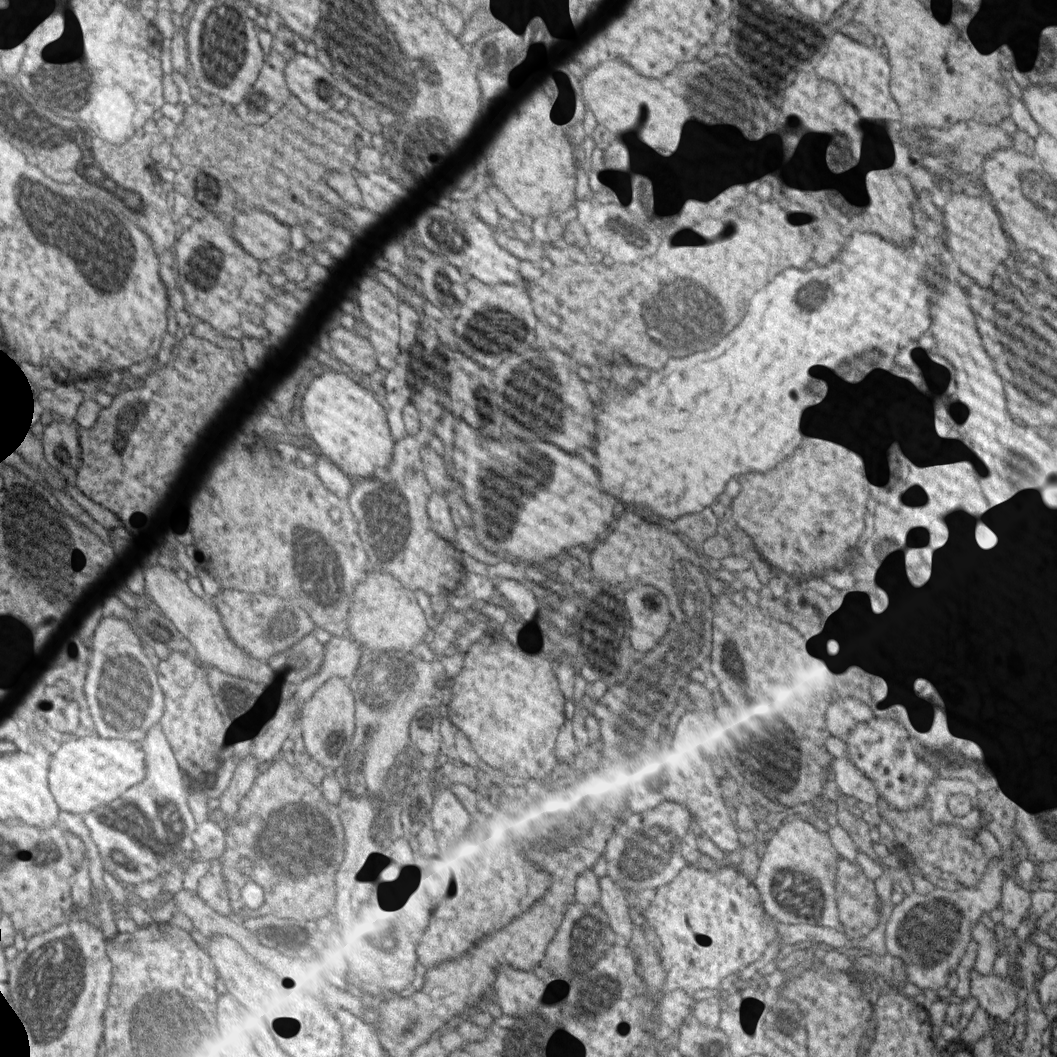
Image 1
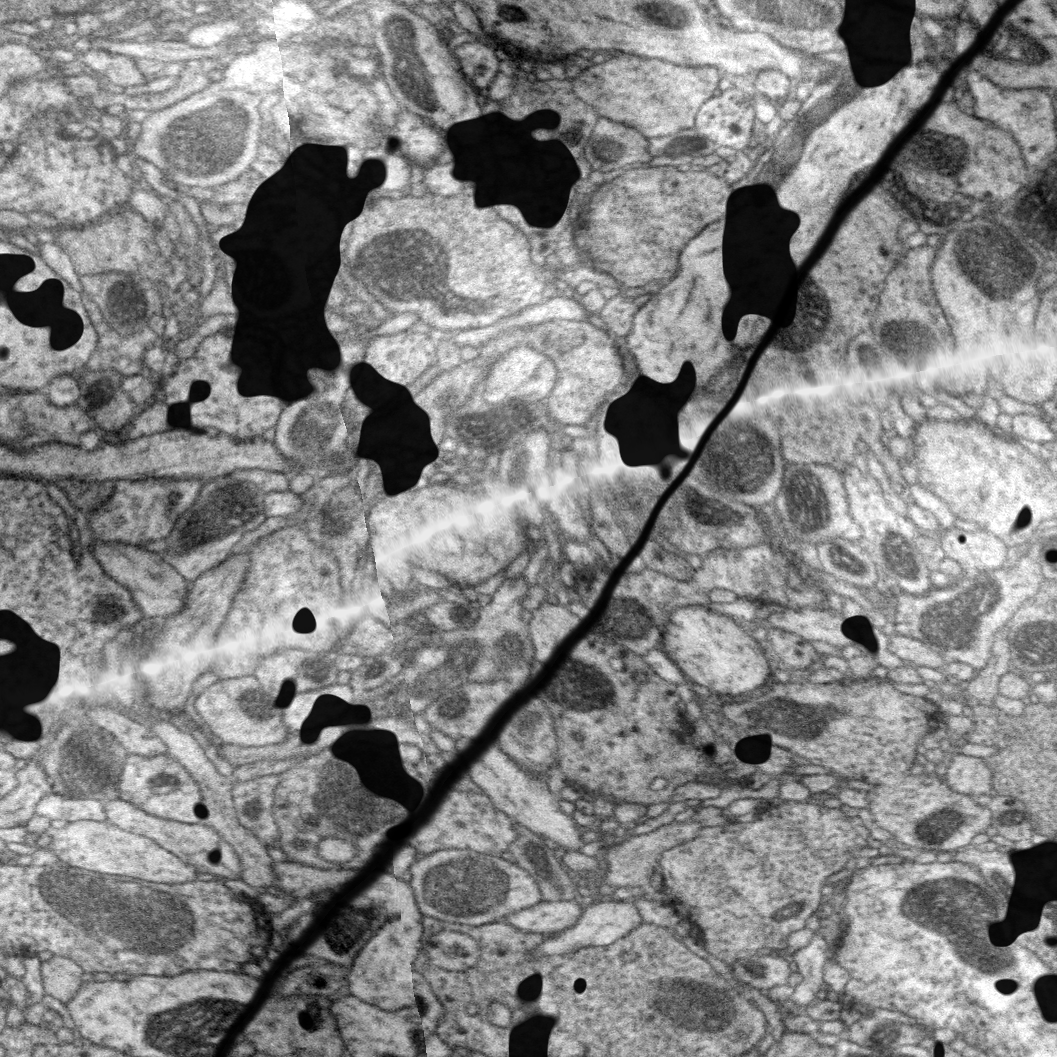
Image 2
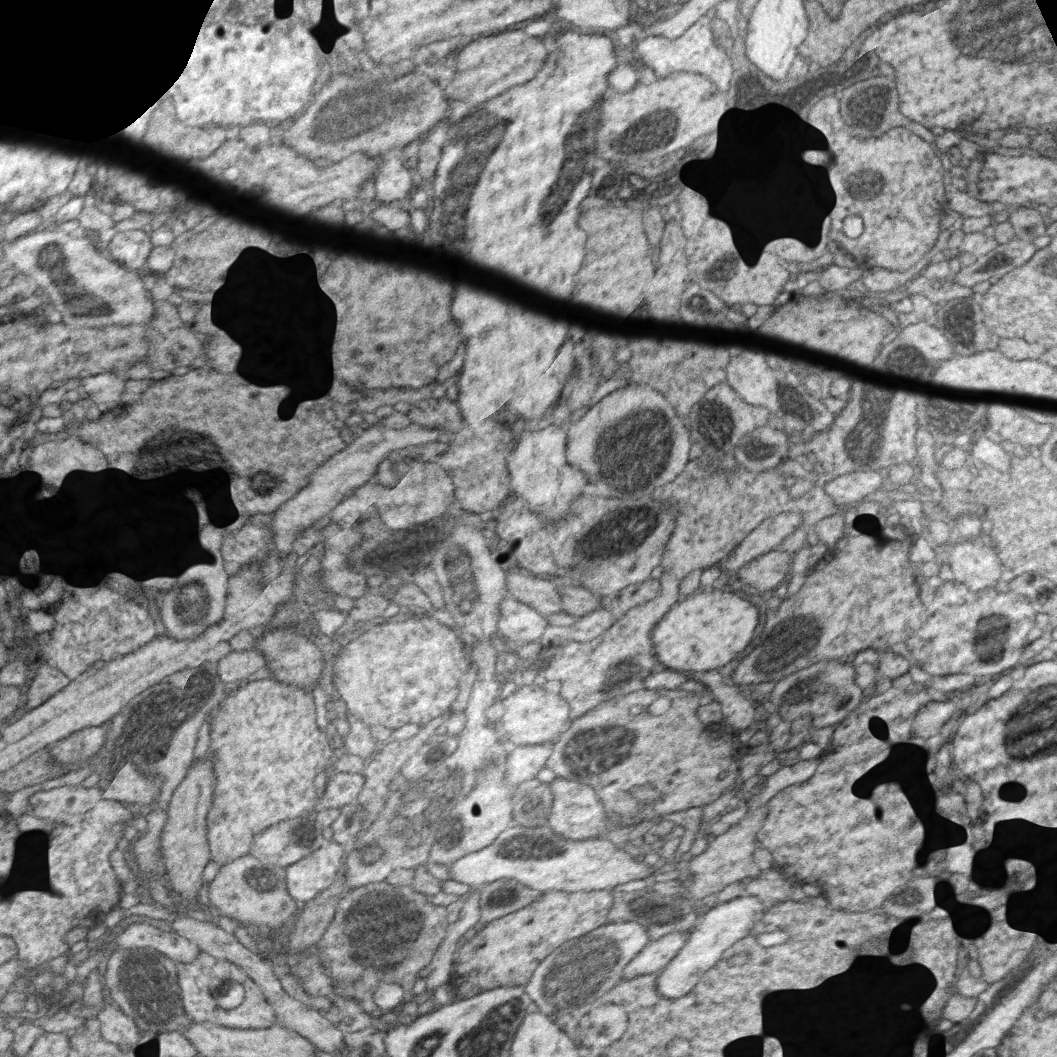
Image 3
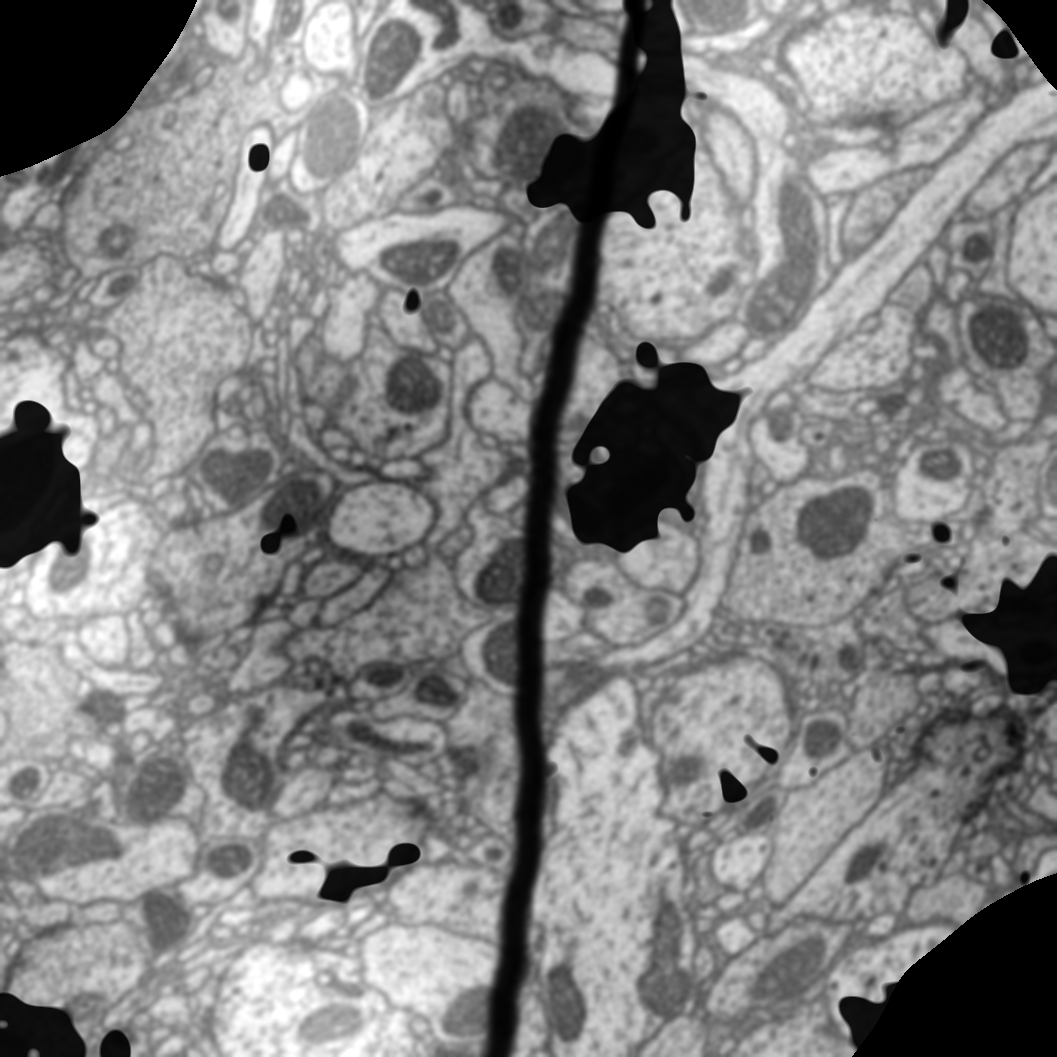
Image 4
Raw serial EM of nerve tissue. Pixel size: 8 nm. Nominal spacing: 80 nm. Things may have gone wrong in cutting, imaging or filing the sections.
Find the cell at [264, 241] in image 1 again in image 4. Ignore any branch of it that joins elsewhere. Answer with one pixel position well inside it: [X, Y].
[105, 639]

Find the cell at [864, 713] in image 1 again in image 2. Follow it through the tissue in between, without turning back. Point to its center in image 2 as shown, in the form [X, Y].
[445, 181]

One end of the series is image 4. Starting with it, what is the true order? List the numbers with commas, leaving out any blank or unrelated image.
4, 3, 2, 1

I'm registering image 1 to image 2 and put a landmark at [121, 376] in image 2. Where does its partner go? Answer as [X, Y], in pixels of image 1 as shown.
[721, 1037]

